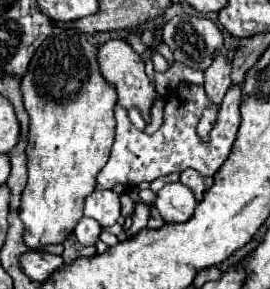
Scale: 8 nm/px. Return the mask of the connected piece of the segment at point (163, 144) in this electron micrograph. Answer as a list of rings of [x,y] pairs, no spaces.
[[[181,82],[177,90],[167,98],[165,120],[155,134],[145,134],[143,130],[137,130],[131,124],[127,110],[121,106],[115,106],[117,136],[111,148],[109,162],[103,166],[103,170],[97,176],[97,184],[101,188],[113,188],[115,184],[134,187],[141,182],[153,182],[155,178],[167,176],[171,172],[181,174],[187,168],[193,168],[203,176],[213,176],[227,160],[231,146],[235,142],[235,134],[239,128],[239,102],[241,102],[241,86],[237,84],[237,86],[231,86],[229,92],[225,94],[225,100],[217,112],[217,124],[211,132],[209,144],[201,144],[195,132],[197,120],[201,118],[203,108],[209,106],[209,98],[205,96],[203,86]]]

